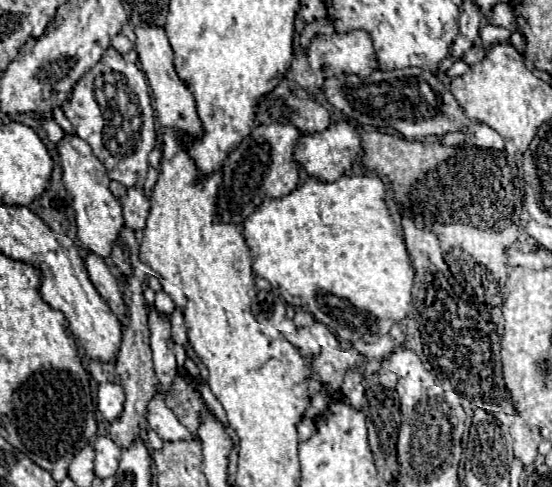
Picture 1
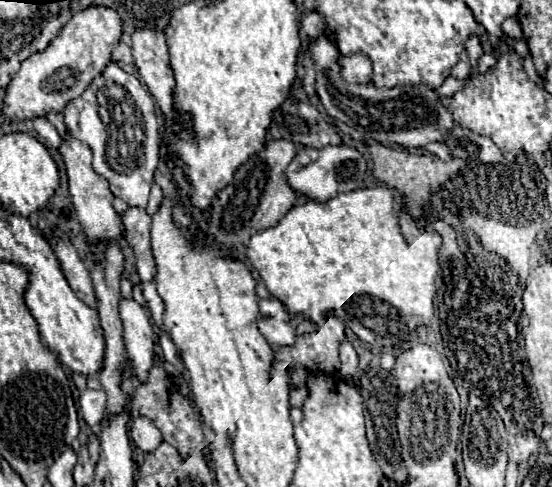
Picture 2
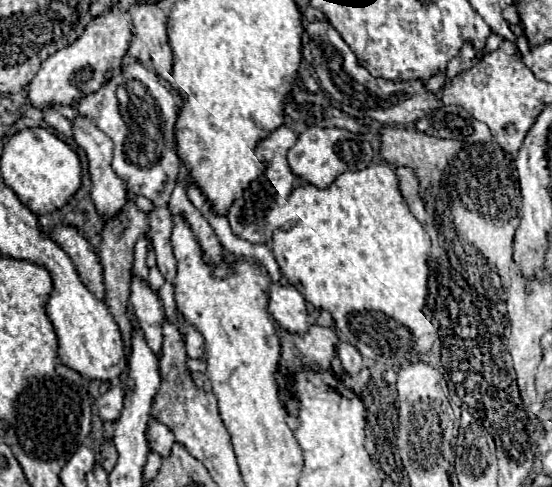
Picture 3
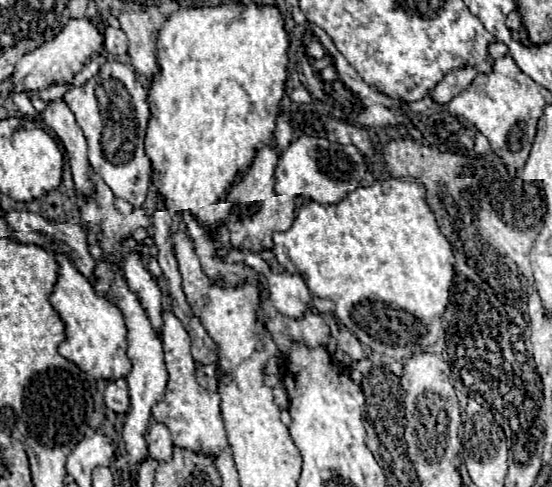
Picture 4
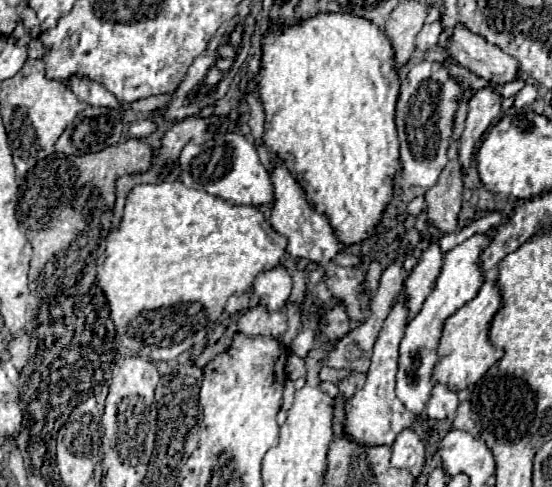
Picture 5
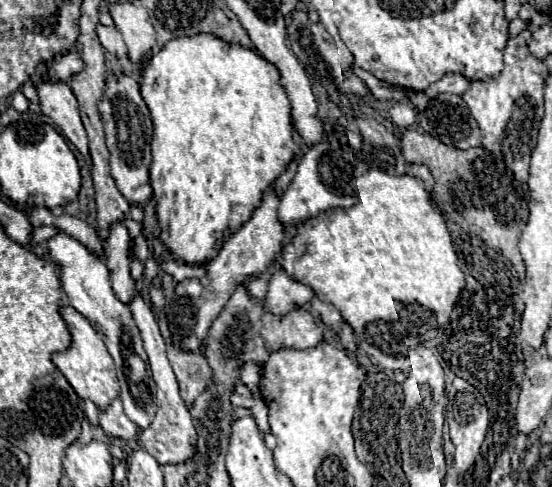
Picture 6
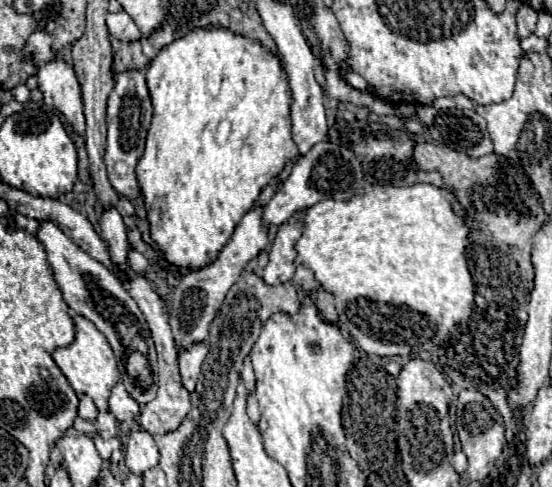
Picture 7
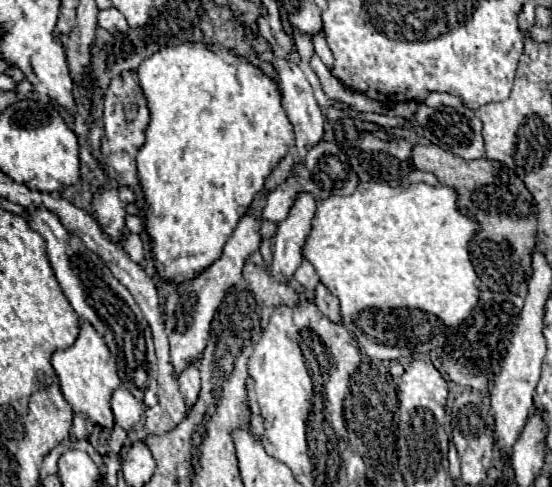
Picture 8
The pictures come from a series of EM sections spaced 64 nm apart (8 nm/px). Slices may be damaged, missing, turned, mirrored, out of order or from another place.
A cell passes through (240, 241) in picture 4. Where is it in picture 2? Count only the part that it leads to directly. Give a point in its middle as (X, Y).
(260, 197)

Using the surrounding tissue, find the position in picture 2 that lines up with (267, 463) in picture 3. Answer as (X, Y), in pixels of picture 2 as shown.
(264, 455)

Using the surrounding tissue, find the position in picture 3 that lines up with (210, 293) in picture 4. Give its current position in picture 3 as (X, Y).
(206, 293)

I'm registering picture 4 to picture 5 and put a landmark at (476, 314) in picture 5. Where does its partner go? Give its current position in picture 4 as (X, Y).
(86, 313)

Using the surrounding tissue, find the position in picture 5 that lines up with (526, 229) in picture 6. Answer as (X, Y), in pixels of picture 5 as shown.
(19, 230)

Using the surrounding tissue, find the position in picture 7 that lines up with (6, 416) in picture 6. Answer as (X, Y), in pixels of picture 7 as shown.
(3, 406)

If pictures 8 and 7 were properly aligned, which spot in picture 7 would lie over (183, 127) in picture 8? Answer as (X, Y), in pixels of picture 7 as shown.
(181, 133)

